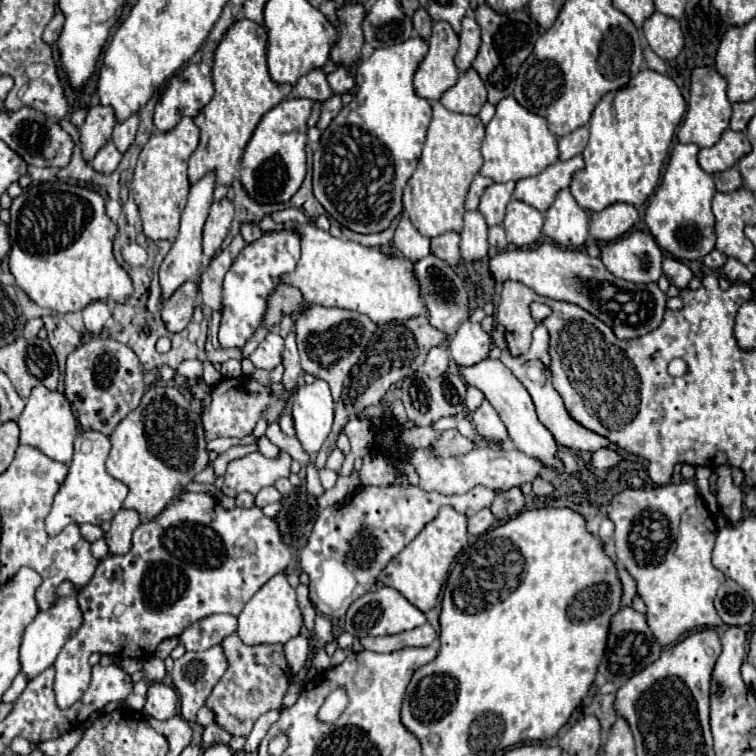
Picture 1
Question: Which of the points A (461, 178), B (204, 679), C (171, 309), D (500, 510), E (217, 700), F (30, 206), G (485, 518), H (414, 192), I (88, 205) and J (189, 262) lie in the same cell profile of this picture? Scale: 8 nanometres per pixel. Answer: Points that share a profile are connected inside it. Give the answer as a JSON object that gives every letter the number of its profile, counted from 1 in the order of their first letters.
{"A":1,"B":2,"C":3,"D":4,"E":5,"F":6,"G":7,"H":1,"I":6,"J":8}

